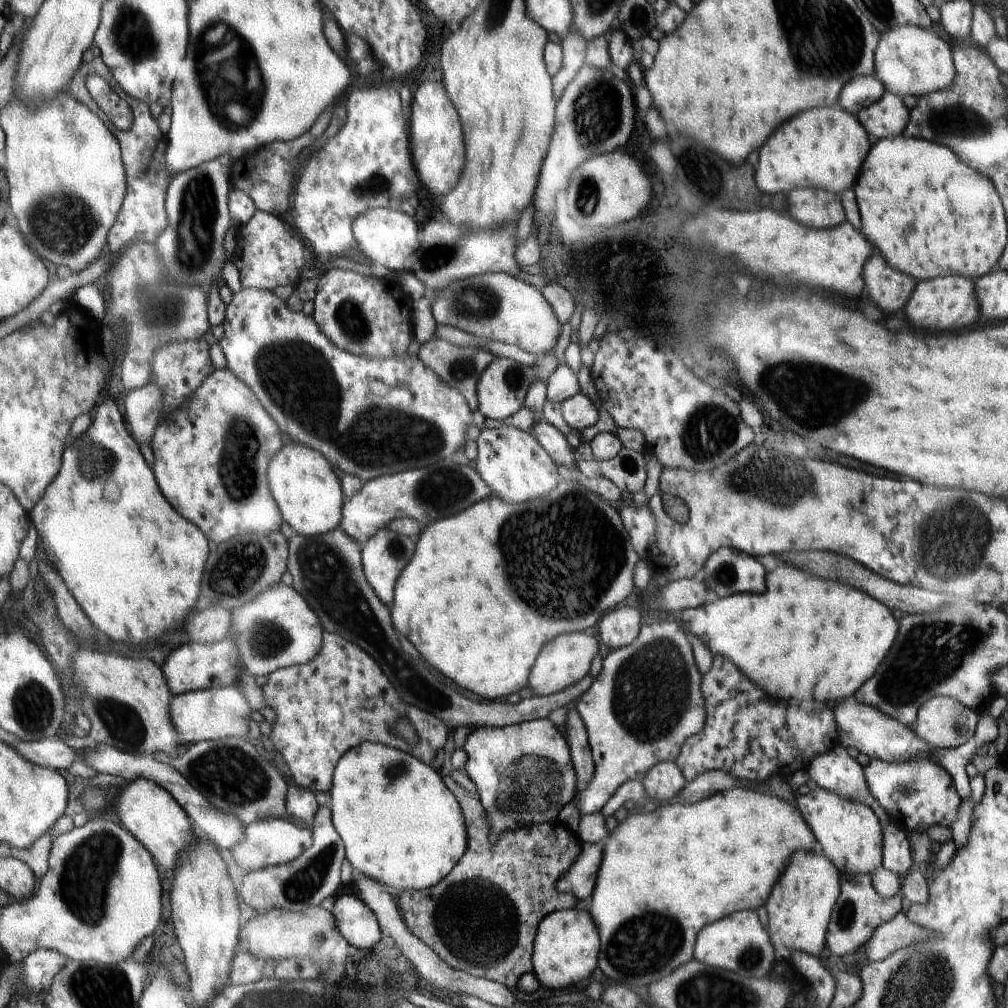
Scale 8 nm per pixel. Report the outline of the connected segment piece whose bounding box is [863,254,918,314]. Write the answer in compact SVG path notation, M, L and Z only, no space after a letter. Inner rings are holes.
M880 254L872 255L867 260L863 268L863 280L870 300L886 314L900 310L911 298L910 294L915 290L914 284L918 282L911 276L892 270Z

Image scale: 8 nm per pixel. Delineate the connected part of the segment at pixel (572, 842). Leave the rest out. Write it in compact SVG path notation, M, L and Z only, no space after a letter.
M448 775L444 777L444 784L452 788L456 796L460 796L459 804L464 804L463 815L468 816L468 852L464 854L464 860L459 860L460 868L456 868L452 876L439 880L434 887L403 891L400 899L401 918L420 942L431 948L452 968L515 989L518 979L534 970L534 944L539 924L551 912L574 909L578 904L573 894L559 892L556 882L568 874L568 869L582 854L580 844L560 821L506 831L492 844L489 842L491 826L483 803Z

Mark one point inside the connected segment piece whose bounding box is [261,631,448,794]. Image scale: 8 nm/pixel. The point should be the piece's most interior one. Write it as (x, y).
(340, 699)

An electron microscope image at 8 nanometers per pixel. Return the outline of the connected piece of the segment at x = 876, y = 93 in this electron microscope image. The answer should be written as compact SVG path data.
M875 75L857 76L844 86L838 104L856 116L862 109L878 102L885 91Z

